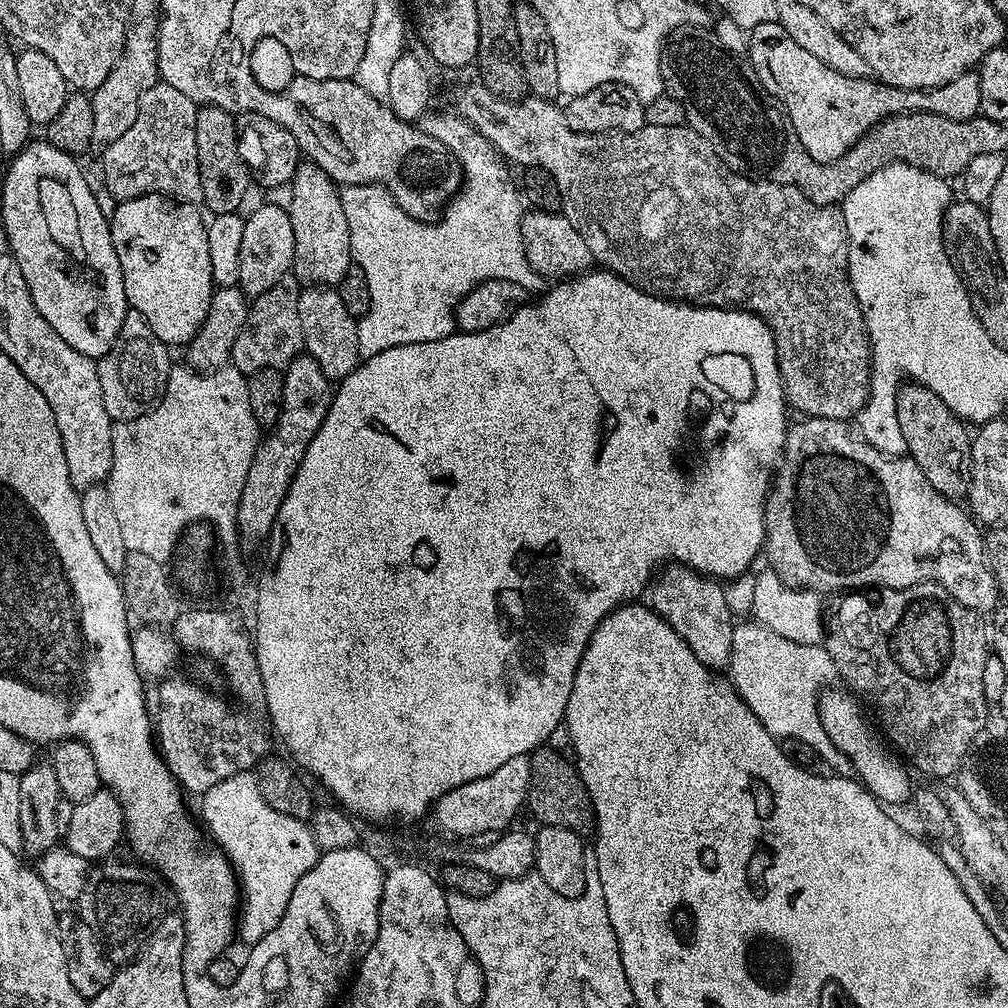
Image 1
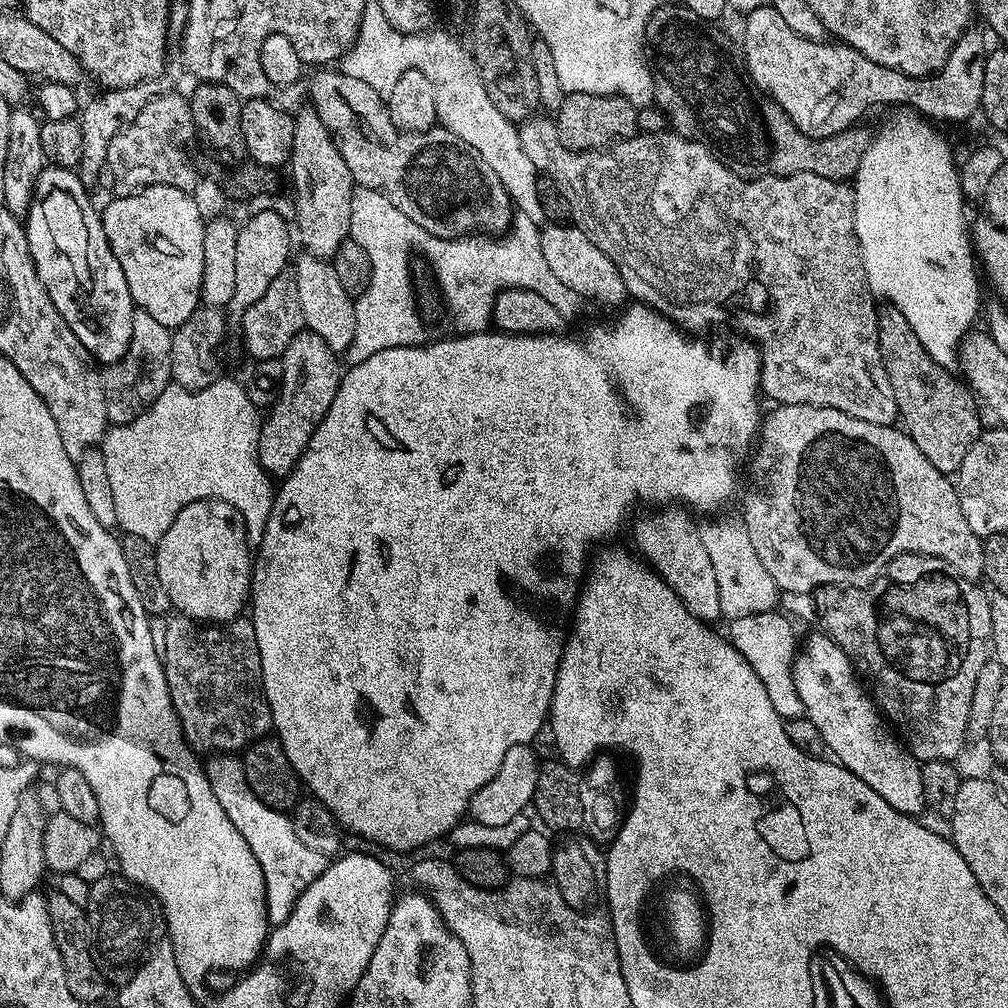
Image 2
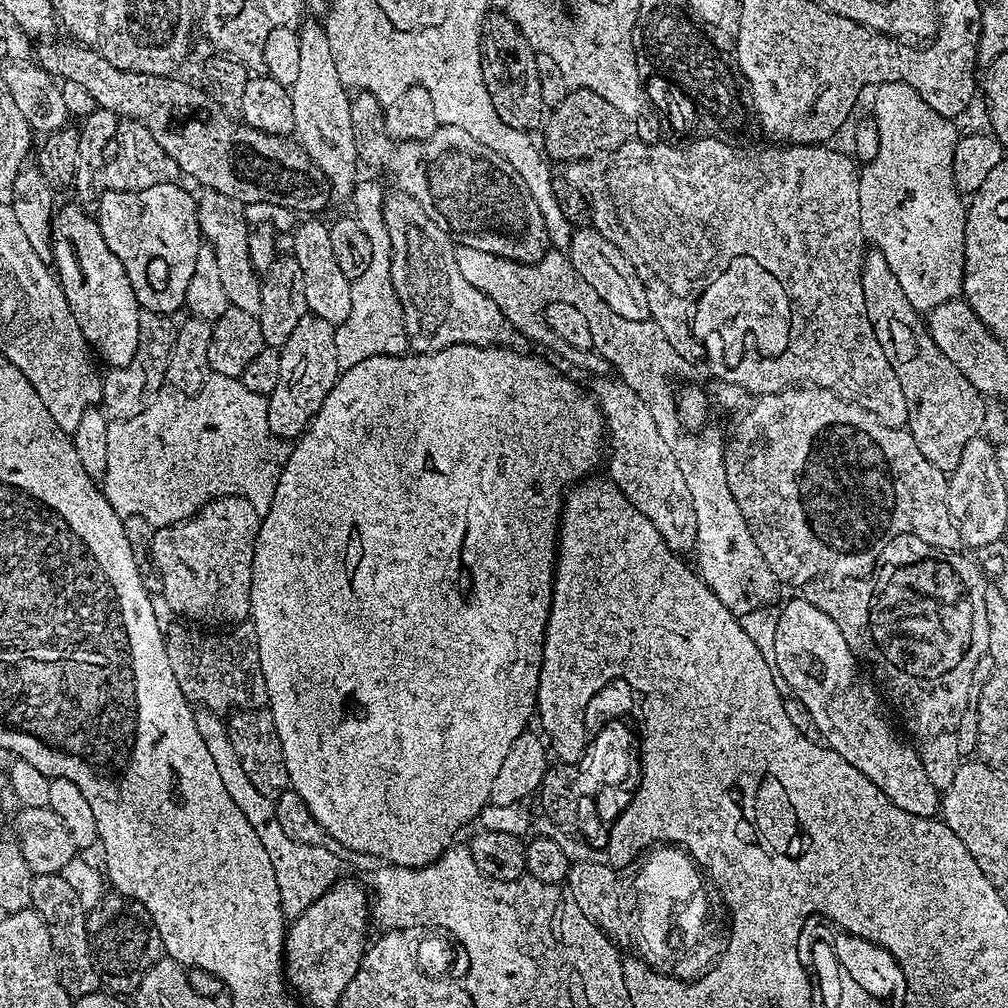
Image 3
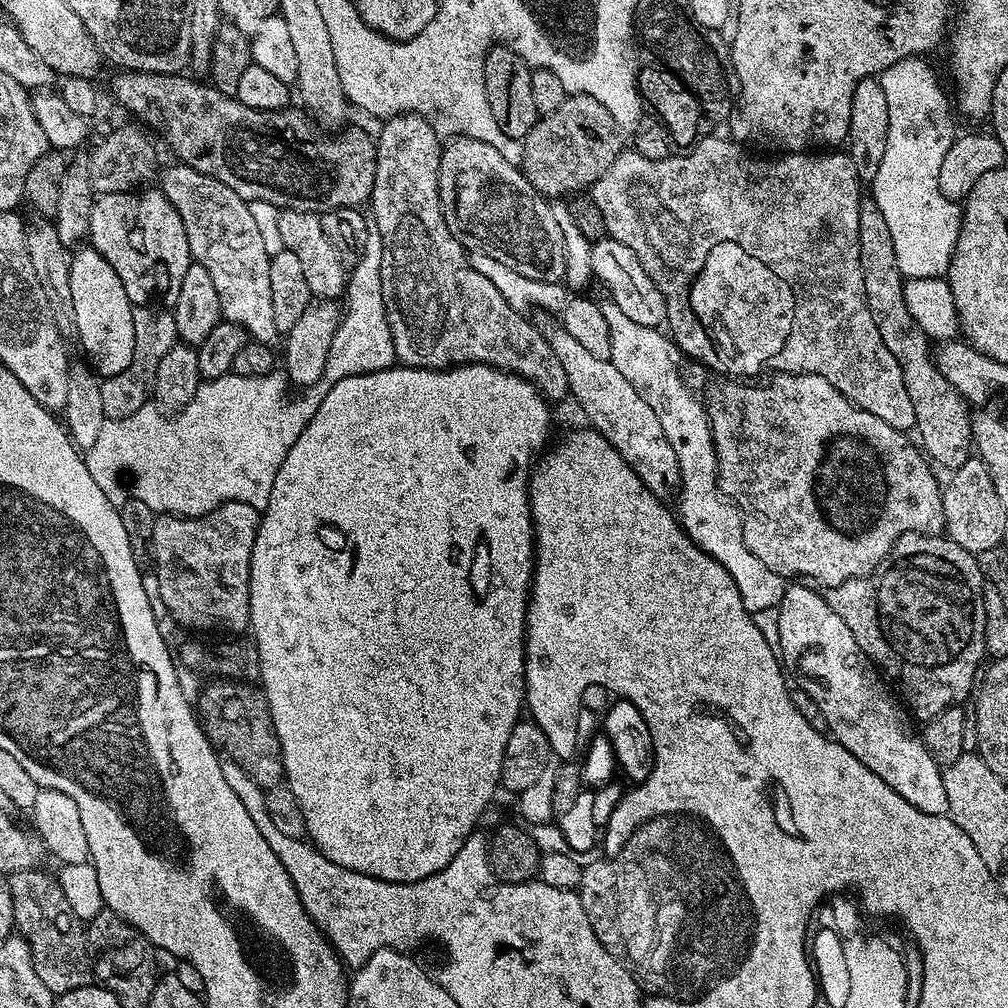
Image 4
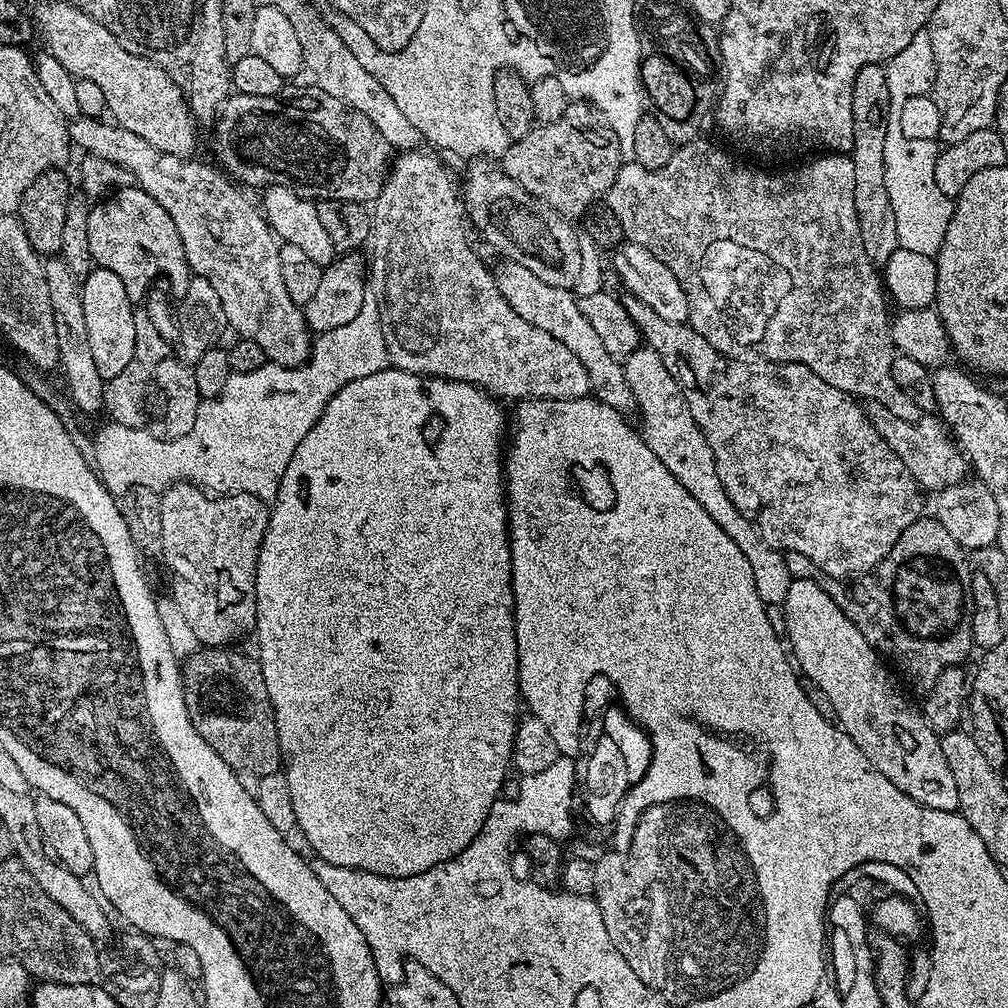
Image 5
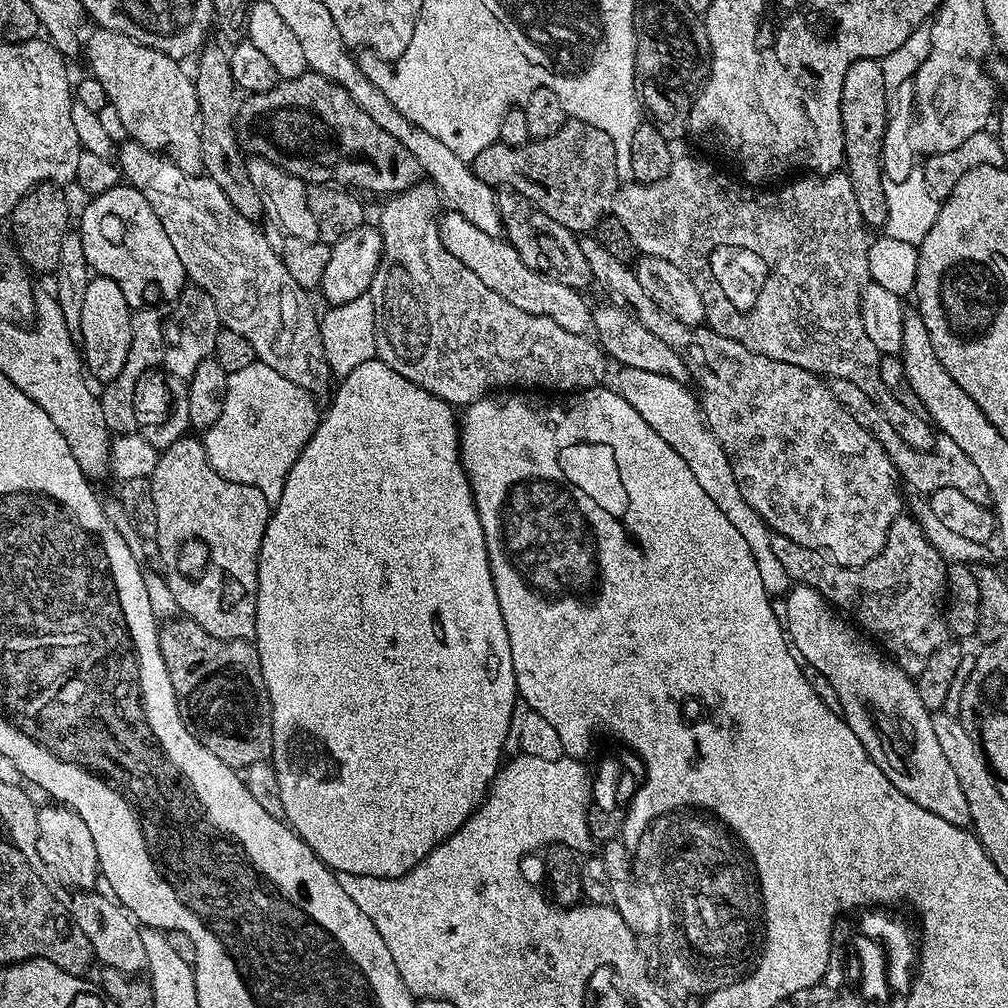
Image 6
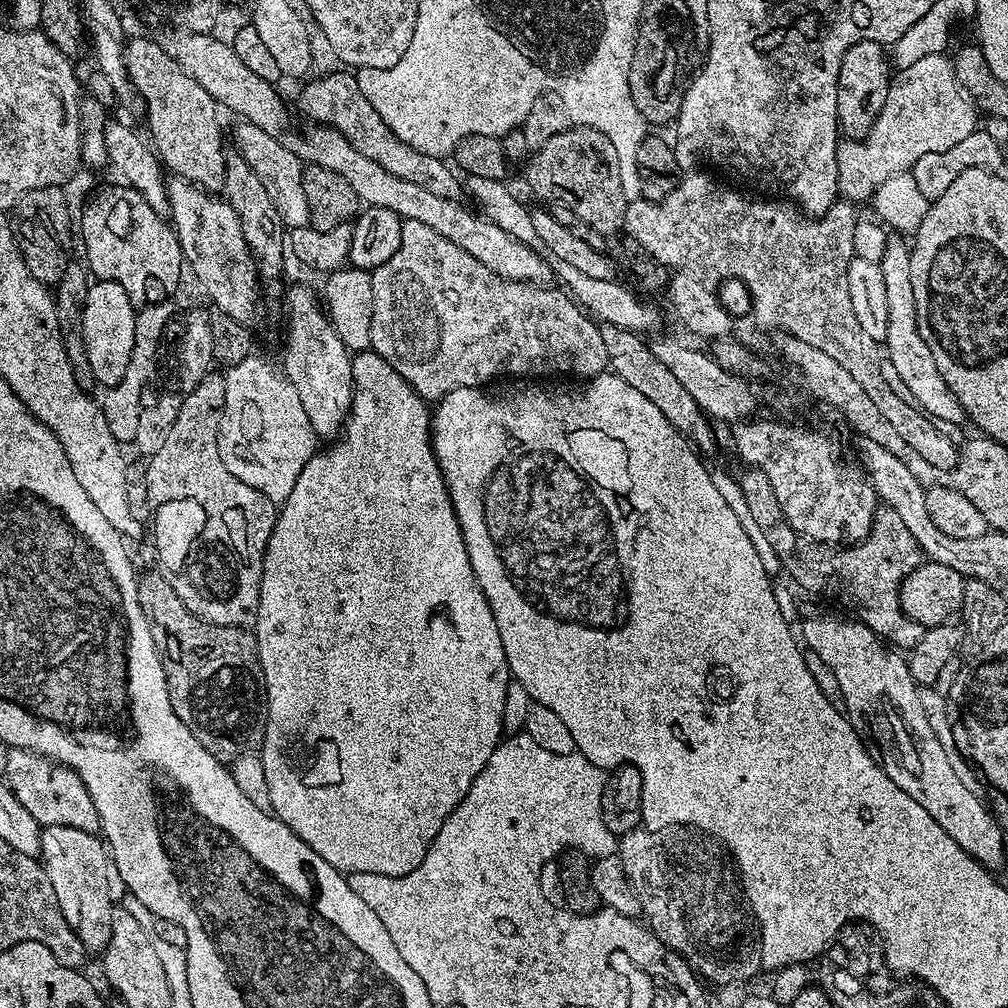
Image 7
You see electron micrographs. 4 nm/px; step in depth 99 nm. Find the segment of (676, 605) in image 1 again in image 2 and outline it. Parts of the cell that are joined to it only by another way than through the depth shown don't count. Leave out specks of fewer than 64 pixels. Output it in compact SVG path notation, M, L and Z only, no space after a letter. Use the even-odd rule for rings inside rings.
M664 506L653 516L648 516L636 528L636 544L639 555L657 572L678 594L680 601L687 606L690 614L699 620L716 622L721 619L720 599L718 598L718 578L714 578L714 565L706 551L703 531L692 519L691 511L680 506Z

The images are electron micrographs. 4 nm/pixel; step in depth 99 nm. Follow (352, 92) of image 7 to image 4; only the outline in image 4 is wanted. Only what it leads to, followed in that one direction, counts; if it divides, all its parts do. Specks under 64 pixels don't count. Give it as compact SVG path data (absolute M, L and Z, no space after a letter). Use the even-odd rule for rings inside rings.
M124 70L119 75L112 84L117 102L134 112L157 108L164 119L164 132L175 159L187 168L230 186L238 198L249 202L261 200L264 204L273 204L276 210L293 208L317 214L329 212L332 208L364 206L371 201L376 173L376 141L362 129L348 128L337 136L316 136L313 117L307 111L299 112L295 106L281 108L278 112L263 112L219 92L214 86L191 80L196 78L188 74Z

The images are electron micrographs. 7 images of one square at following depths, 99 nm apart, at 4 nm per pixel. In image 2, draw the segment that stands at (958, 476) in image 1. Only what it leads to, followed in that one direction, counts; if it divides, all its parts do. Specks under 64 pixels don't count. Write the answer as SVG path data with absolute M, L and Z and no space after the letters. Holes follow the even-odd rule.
M888 306L879 313L878 316L878 338L880 339L880 349L882 350L882 362L886 366L886 374L890 378L890 386L894 386L894 398L898 402L899 423L908 437L930 458L938 470L942 470L945 475L951 475L959 471L960 466L970 446L980 437L982 425L980 425L980 412L978 400L970 391L969 386L959 375L951 376L953 373L944 368L918 342L914 330L910 330L910 324L898 309Z

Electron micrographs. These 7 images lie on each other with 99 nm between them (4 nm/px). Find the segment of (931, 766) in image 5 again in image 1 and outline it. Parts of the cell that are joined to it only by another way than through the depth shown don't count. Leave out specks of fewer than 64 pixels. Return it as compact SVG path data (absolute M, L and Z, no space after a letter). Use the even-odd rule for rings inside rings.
M847 690L839 691L825 691L820 696L820 721L830 742L834 742L834 746L838 746L838 750L846 754L846 758L852 764L855 779L859 780L868 789L868 793L876 797L881 804L893 806L892 804L904 804L907 800L909 803L914 796L914 783L912 784L911 778L908 777L909 769L905 761L885 743L875 727L872 729L868 725L867 718L860 713L861 701Z

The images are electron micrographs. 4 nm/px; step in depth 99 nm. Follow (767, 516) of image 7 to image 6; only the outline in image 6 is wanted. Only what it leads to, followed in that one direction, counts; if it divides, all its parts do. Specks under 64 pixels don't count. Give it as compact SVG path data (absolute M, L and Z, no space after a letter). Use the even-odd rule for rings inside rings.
M900 515L890 526L890 534L886 534L886 546L882 546L879 554L861 568L843 568L823 552L815 552L814 549L802 546L785 536L773 535L772 545L774 554L782 561L786 574L790 574L793 585L805 584L823 594L833 608L847 614L873 641L879 642L883 651L895 660L896 665L906 675L913 678L920 676L930 657L942 645L949 643L948 622L942 611L942 593L946 588L949 565L940 557L938 550L930 546L930 538L926 538L915 516Z

